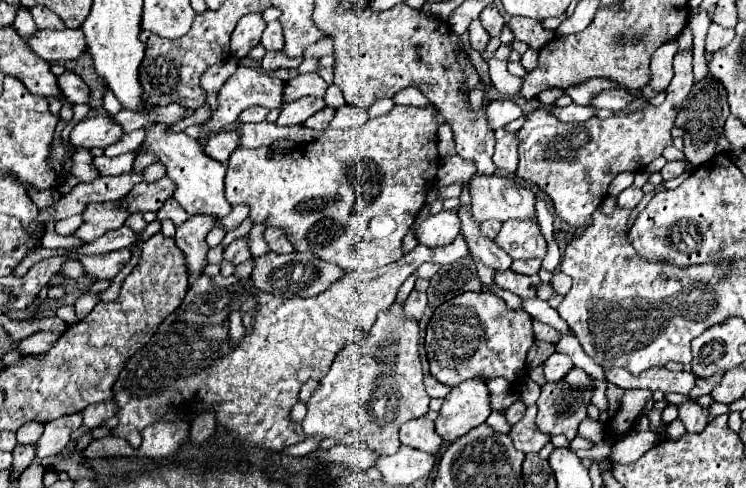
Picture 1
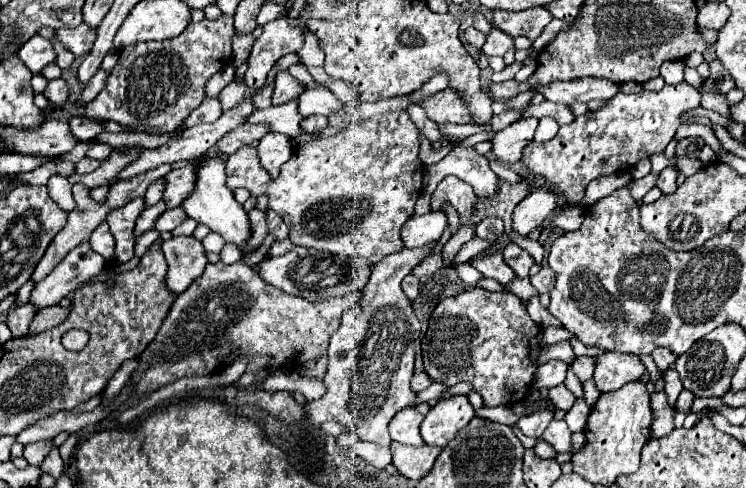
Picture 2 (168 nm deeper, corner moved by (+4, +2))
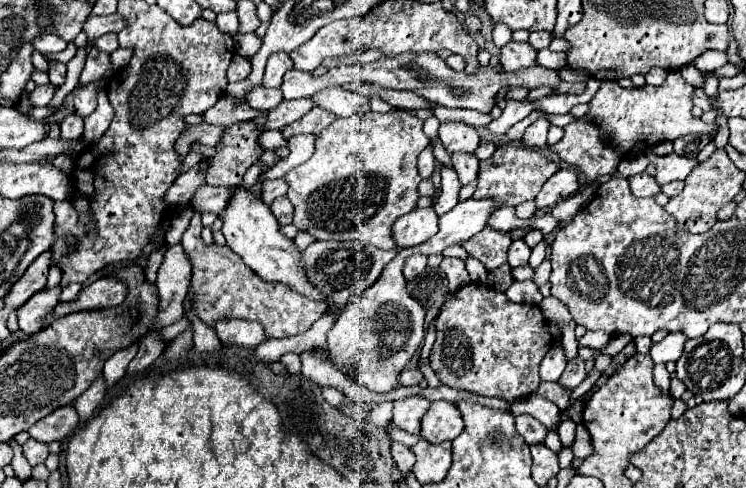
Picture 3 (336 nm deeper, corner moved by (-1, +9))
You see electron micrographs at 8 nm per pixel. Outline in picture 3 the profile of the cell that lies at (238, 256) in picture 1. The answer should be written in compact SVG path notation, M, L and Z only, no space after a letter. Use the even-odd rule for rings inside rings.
M275 179L275 181L265 181L263 183L263 193L261 193L261 199L265 205L269 205L273 199L281 197L287 193L287 183L285 179Z

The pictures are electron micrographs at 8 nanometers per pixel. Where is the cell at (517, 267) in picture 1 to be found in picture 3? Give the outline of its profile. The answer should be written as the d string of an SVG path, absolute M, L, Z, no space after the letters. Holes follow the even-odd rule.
M517 239L517 241L513 241L511 243L511 247L509 247L509 259L507 259L507 263L511 265L511 267L519 267L519 265L525 265L527 261L529 261L529 255L531 255L531 249L527 247L527 243L523 241L523 239Z

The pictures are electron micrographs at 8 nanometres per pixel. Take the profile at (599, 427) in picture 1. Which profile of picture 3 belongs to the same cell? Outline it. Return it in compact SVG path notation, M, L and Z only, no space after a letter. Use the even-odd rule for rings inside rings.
M575 357L567 363L567 369L563 373L563 377L559 379L559 385L563 387L569 387L569 389L575 389L583 379L587 377L587 371L585 371L585 361L581 357Z

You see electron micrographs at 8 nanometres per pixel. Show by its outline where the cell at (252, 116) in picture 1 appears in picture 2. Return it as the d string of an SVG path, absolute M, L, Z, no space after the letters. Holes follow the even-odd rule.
M268 84L268 86L262 88L260 94L256 94L256 96L252 98L252 102L254 102L256 108L270 108L270 106L272 106L272 100L270 100L272 88L274 88L274 84Z

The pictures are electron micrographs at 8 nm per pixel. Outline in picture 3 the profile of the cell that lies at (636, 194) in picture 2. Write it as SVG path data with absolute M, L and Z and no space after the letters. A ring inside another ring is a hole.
M671 153L671 155L665 155L665 157L655 157L653 163L657 165L655 179L657 179L659 185L677 181L677 179L685 179L693 171L693 167L699 165L697 159L681 157L677 153Z

